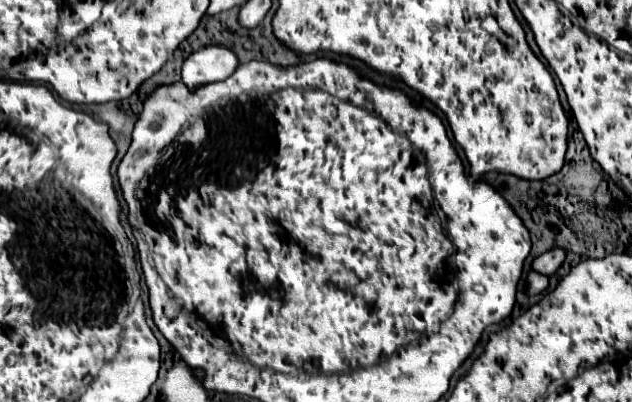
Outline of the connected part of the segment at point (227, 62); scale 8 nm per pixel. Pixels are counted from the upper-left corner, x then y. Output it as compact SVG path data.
M221 46L201 48L199 52L193 52L189 56L189 60L183 62L181 82L191 92L195 92L203 84L229 78L229 74L235 68L237 68L237 56L233 56L233 52L229 52Z

